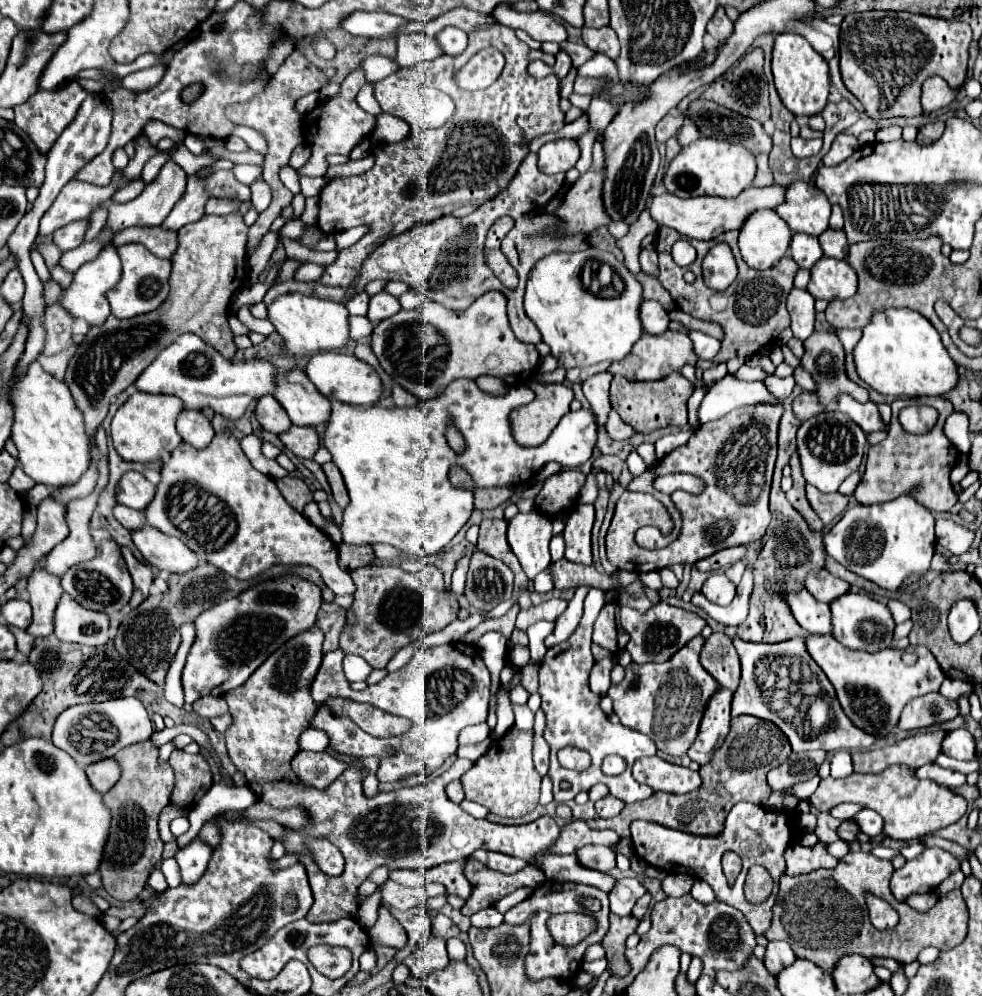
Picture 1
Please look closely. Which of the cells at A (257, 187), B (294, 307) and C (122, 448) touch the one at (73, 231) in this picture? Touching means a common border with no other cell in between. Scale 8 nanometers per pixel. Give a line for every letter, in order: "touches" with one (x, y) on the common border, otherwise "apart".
A: apart
B: apart
C: apart

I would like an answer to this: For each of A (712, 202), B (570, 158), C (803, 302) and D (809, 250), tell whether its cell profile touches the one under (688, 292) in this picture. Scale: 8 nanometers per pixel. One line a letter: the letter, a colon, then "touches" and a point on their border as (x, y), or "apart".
A: touches (668, 227)
B: apart
C: touches (787, 308)
D: touches (794, 261)

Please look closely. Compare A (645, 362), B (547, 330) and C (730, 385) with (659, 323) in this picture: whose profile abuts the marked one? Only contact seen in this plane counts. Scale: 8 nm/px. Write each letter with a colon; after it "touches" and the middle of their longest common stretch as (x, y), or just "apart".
A: touches (655, 334)
B: touches (639, 316)
C: apart

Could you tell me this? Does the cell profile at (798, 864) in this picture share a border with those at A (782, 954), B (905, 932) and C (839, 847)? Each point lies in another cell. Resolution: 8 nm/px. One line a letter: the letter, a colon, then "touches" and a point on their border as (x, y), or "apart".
A: apart
B: touches (812, 871)
C: touches (831, 853)

